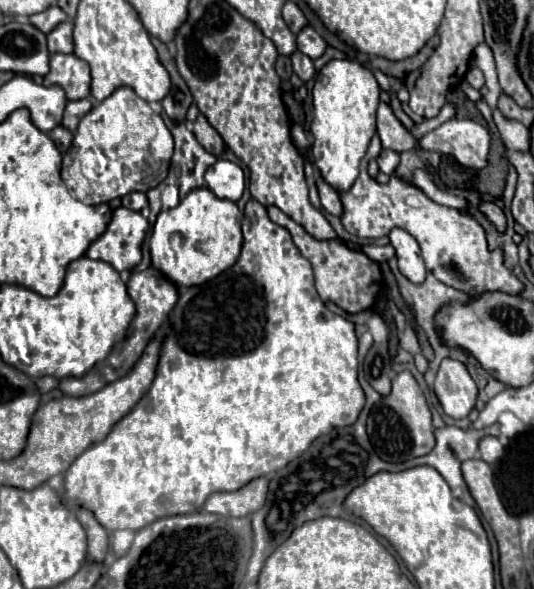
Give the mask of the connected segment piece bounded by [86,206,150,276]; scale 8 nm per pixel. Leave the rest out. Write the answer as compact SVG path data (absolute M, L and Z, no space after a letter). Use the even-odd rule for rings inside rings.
M120 206L114 210L106 232L90 244L86 256L108 262L119 274L125 270L130 272L130 276L132 272L142 272L135 268L142 260L142 242L149 228L148 220L140 212Z

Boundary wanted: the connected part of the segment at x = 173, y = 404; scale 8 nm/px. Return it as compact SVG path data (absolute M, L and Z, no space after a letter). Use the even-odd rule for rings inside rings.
M250 200L244 210L244 222L242 222L242 234L244 234L244 246L242 246L242 256L238 262L216 276L214 280L200 284L200 286L190 286L190 288L180 288L180 298L178 304L172 310L170 324L174 326L174 332L164 340L162 344L162 356L158 364L156 378L148 390L148 394L128 412L108 434L106 440L92 444L86 452L82 452L72 466L66 470L64 478L64 500L66 504L82 504L88 510L94 512L96 520L106 528L106 530L118 530L118 528L130 528L130 530L140 530L146 524L152 524L154 520L162 516L176 516L176 514L190 514L202 510L204 500L214 494L214 492L234 492L242 486L246 486L250 480L266 476L270 472L276 472L278 468L284 468L290 460L296 460L310 448L310 444L324 436L330 434L334 428L344 428L352 426L358 420L360 410L364 408L366 396L364 390L358 382L358 338L354 332L354 324L334 312L330 312L324 302L320 300L316 288L314 288L314 274L310 262L300 254L300 250L294 246L292 236L286 228L274 224L268 218L266 208Z

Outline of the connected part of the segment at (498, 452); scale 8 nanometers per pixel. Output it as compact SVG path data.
M486 436L480 440L480 454L482 454L482 460L486 460L488 464L496 464L498 460L502 460L502 452L506 450L498 438Z

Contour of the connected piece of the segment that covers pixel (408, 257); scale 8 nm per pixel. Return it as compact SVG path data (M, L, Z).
M394 228L388 238L390 238L390 244L396 248L396 258L398 258L400 272L410 282L422 284L422 280L426 278L426 266L424 266L424 260L420 256L420 246L414 240L414 236L410 236L402 228Z

